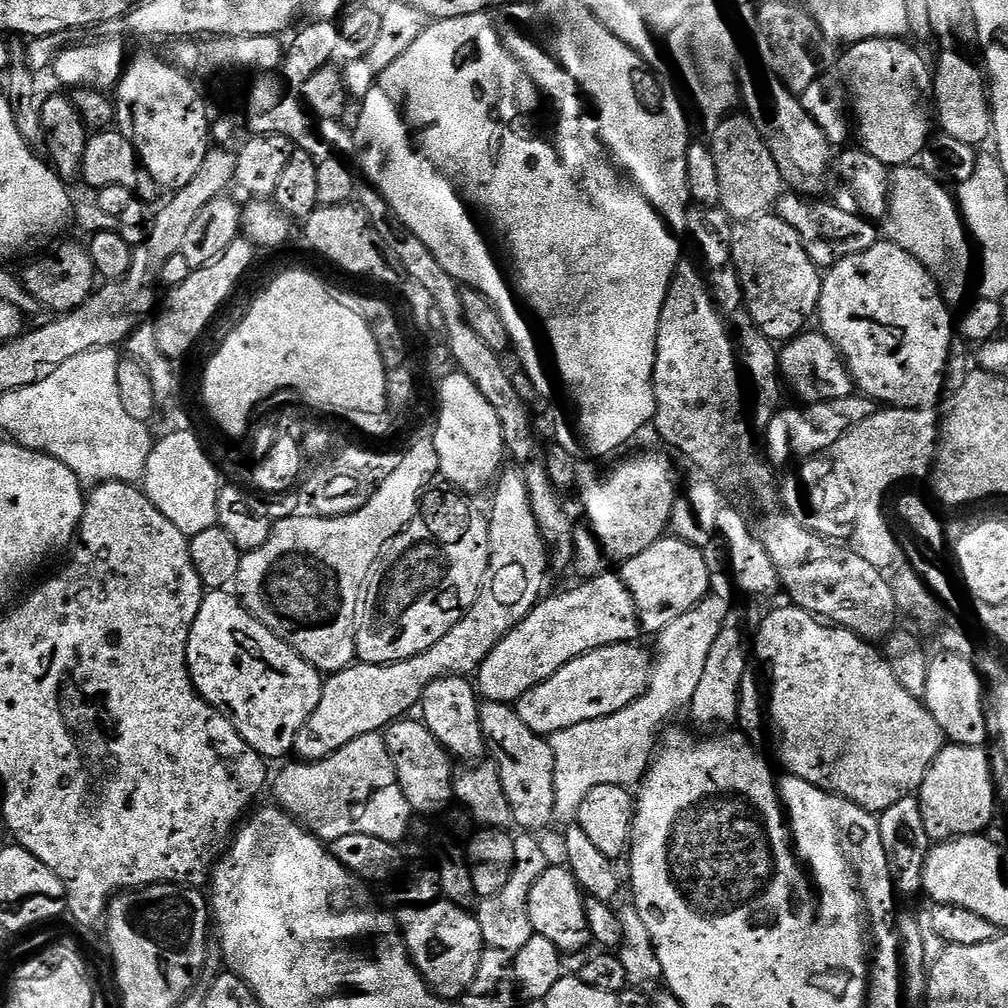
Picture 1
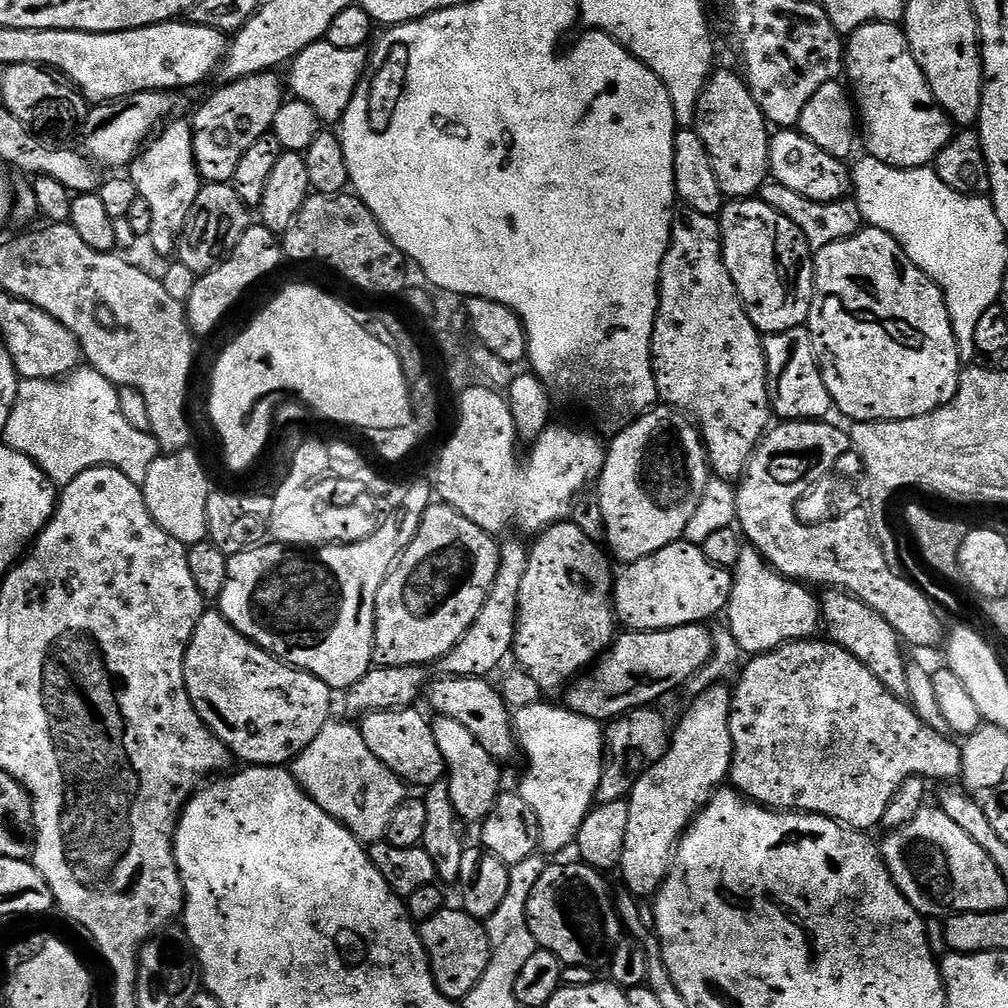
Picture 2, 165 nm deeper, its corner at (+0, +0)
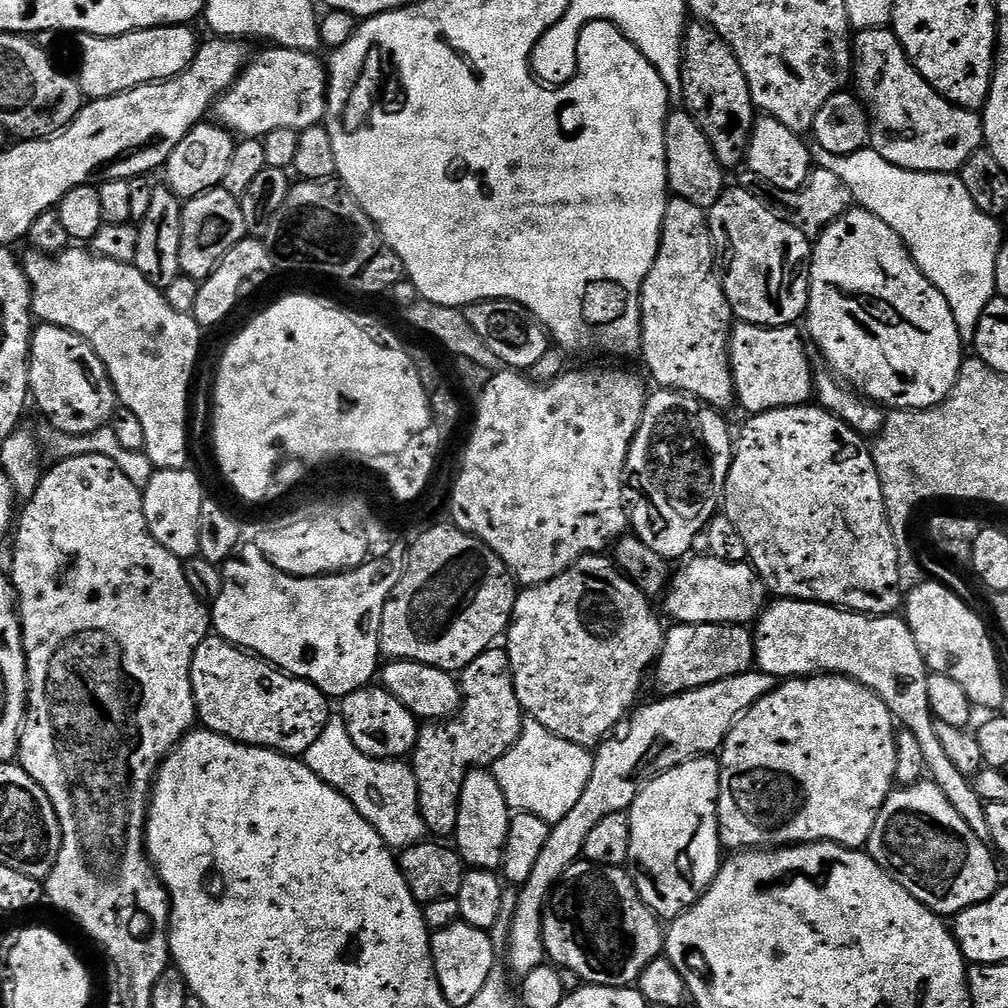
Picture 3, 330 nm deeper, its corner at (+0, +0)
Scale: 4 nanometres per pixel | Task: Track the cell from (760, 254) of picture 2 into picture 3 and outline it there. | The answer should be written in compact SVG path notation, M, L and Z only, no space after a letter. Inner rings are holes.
M739 186L725 187L724 193L718 198L718 202L714 202L712 208L707 209L708 229L712 235L712 250L714 259L722 269L722 283L724 293L732 307L732 315L739 323L757 324L763 328L786 328L797 323L796 319L803 317L808 311L808 270L812 262L813 241L806 234L802 234L802 230L798 230L790 222L786 222L782 218L778 218L778 214L774 214L766 207L761 200L754 194L750 194L747 190Z

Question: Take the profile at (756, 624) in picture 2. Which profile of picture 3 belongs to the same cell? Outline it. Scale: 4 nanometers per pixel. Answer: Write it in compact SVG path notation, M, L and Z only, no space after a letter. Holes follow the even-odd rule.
M776 598L755 621L754 643L755 667L771 676L848 676L874 690L874 694L886 702L893 717L907 731L912 732L914 738L918 738L918 746L922 746L922 758L926 758L927 775L942 790L942 794L946 794L946 802L950 802L950 806L962 814L966 826L978 834L983 844L991 845L992 835L990 822L986 822L985 801L976 793L975 783L962 775L954 762L950 762L942 742L938 742L936 718L930 710L930 669L903 615L866 616L862 612L850 612L830 604Z

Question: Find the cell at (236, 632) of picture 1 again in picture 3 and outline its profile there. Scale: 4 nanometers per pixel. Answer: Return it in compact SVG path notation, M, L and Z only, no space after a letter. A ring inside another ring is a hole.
M210 634L198 646L198 650L192 659L192 689L196 699L198 720L209 732L217 732L219 736L225 736L236 740L240 744L252 744L256 748L270 748L273 752L280 752L284 756L303 757L310 746L318 739L318 734L326 726L330 715L329 697L325 696L308 683L297 676L290 676L281 672L279 668L271 665L259 656L236 645L223 640L221 636Z

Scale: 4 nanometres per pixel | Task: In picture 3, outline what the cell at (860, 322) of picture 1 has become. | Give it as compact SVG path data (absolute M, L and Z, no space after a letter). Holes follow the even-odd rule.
M859 206L849 208L830 227L824 229L815 241L812 262L808 270L807 320L807 339L811 343L812 340L816 343L816 348L824 355L825 362L833 368L829 369L863 399L888 410L932 408L936 404L941 404L952 393L952 388L960 376L960 367L964 365L966 359L966 353L964 353L966 344L958 334L958 326L954 326L954 314L950 314L950 305L946 303L946 298L942 298L942 294L928 281L926 274L922 274L922 270L916 265L912 255L908 253L908 247L902 242L902 238L898 238L898 234L894 234L894 230L886 226L882 218L870 214L865 208Z

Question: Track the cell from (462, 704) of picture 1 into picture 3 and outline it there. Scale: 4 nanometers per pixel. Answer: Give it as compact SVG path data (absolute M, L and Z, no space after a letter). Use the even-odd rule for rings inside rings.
M487 767L473 768L466 774L462 782L462 794L458 806L458 826L454 833L454 847L469 869L500 868L512 817L513 813L506 802L506 794L502 794L502 786Z

